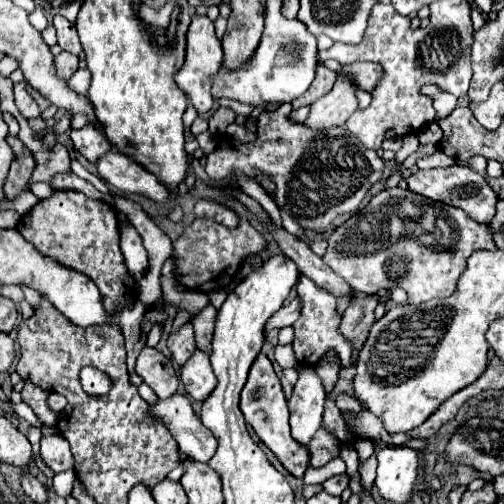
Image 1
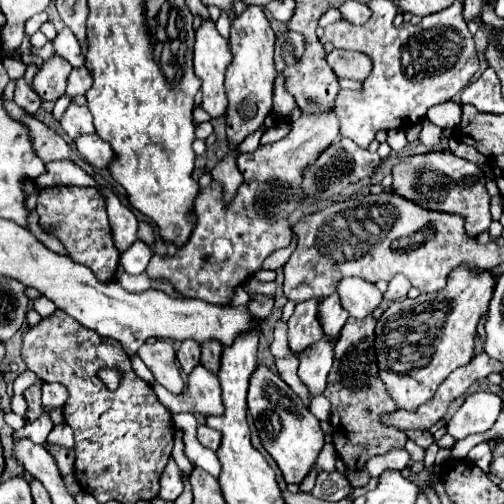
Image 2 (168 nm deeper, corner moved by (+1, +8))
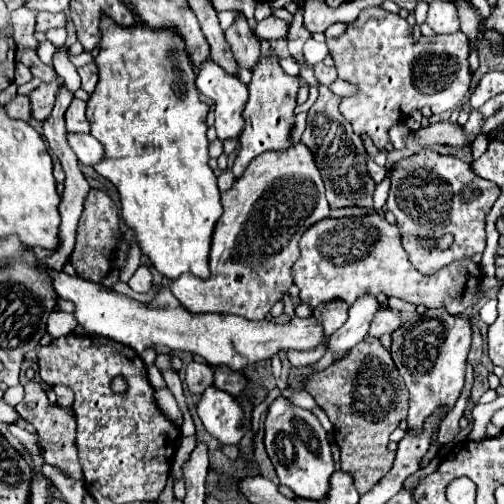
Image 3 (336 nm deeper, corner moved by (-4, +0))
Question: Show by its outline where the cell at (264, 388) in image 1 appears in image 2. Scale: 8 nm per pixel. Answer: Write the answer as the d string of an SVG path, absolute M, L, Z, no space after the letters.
M258 366L252 374L248 390L248 410L254 418L254 426L258 428L262 446L276 460L284 480L288 484L300 484L304 476L314 468L316 458L324 446L324 432L320 430L318 418L290 390L290 386L266 366Z

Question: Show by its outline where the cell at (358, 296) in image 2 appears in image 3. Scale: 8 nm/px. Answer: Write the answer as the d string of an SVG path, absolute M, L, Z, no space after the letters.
M377 308L377 316L373 316L373 324L369 326L369 336L379 338L381 334L391 334L401 326L399 314L391 312L389 308Z

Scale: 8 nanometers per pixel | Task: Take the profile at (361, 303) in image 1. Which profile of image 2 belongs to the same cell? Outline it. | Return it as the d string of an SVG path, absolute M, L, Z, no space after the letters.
M374 318L368 320L352 320L344 324L340 332L340 340L336 344L334 366L328 374L328 384L322 396L326 396L332 404L330 408L330 426L332 426L332 442L346 466L346 478L354 488L362 488L368 484L370 474L366 472L366 462L378 454L392 450L394 446L404 448L406 434L394 426L384 424L382 414L392 414L398 410L392 396L386 392L384 382L378 376L378 362L374 350Z

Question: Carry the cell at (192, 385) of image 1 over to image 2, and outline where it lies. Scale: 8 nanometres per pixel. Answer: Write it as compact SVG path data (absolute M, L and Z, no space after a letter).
M196 366L194 372L188 376L188 392L180 396L158 396L158 400L172 412L190 412L190 414L204 414L204 416L222 416L222 388L216 374Z

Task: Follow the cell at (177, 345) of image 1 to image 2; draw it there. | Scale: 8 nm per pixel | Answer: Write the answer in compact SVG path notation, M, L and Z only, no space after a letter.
M194 340L182 342L176 356L178 356L178 362L180 362L182 370L186 374L190 374L200 364L200 344L196 344Z

